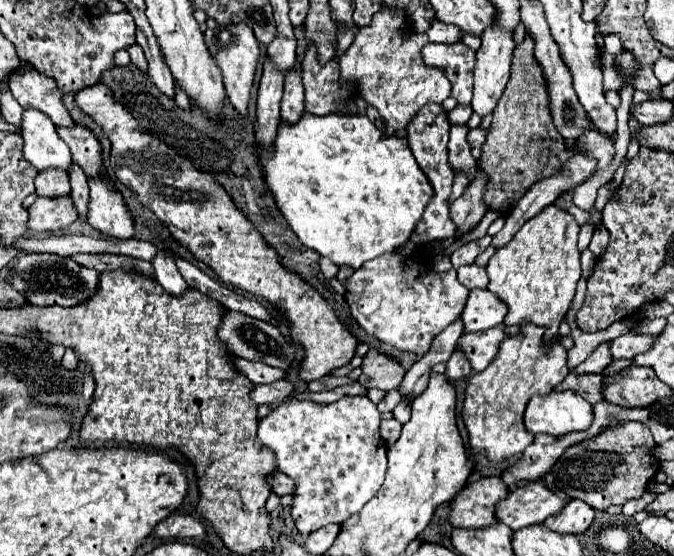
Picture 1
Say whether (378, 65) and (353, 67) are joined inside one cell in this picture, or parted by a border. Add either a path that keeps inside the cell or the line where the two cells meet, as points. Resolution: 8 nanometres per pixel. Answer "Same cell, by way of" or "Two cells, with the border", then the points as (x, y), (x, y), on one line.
Same cell, by way of (352, 73)

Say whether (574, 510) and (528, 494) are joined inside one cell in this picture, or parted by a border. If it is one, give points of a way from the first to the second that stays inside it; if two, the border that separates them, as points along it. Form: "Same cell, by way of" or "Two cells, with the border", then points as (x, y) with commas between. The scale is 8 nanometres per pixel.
Two cells, with the border (543, 524), (549, 517), (557, 515), (557, 513), (561, 513), (561, 511), (563, 511), (563, 509), (565, 508), (565, 505), (568, 503), (568, 500)

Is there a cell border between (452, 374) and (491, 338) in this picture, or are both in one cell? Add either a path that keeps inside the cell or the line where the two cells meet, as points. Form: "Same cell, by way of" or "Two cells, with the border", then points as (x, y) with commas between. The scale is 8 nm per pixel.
Two cells, with the border (457, 347), (460, 348), (461, 353), (463, 353), (463, 355), (468, 359), (468, 362), (471, 364), (473, 373)

